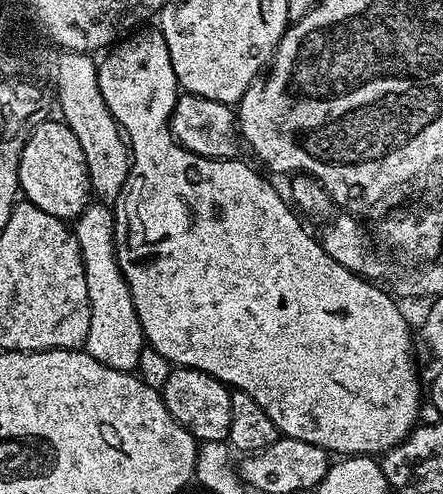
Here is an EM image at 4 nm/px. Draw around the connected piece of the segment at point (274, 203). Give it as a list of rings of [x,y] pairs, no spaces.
[[[150,27],[139,28],[119,40],[105,54],[107,57],[97,62],[97,67],[100,95],[110,114],[117,119],[132,154],[130,174],[120,201],[120,206],[126,212],[126,238],[123,241],[121,238],[118,262],[132,291],[132,303],[136,307],[147,346],[151,350],[154,348],[164,360],[171,361],[171,366],[199,369],[231,390],[252,395],[252,399],[264,407],[264,415],[276,423],[281,436],[304,439],[304,443],[312,443],[330,455],[384,455],[388,450],[395,449],[419,424],[419,413],[424,402],[424,385],[418,382],[418,369],[414,366],[414,341],[410,338],[410,325],[405,315],[398,310],[399,302],[375,282],[357,277],[348,271],[348,267],[340,267],[340,263],[336,263],[336,259],[324,251],[321,240],[305,229],[307,226],[288,204],[287,198],[283,194],[282,198],[252,166],[245,165],[242,159],[196,155],[175,141],[170,131],[170,117],[180,96],[180,86],[161,28],[146,28]]]

